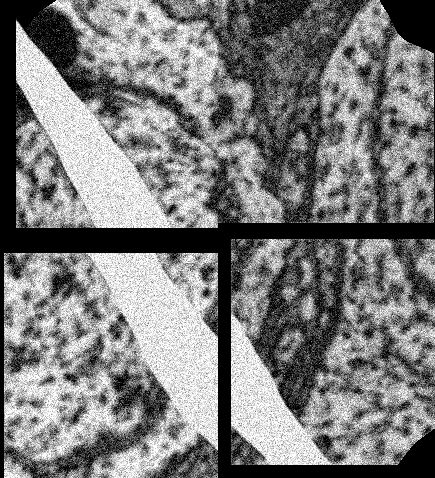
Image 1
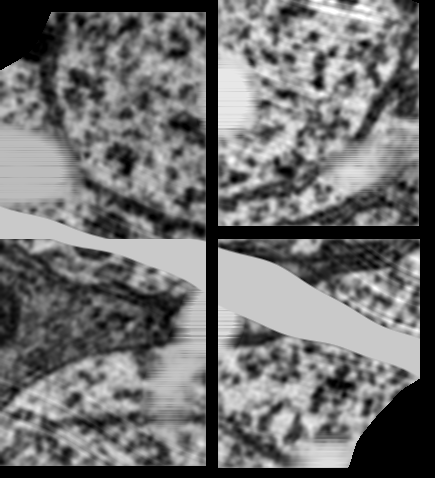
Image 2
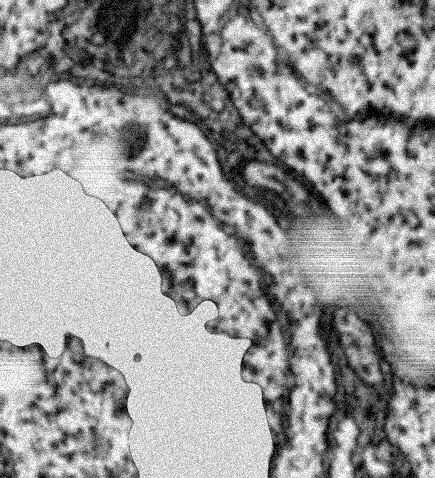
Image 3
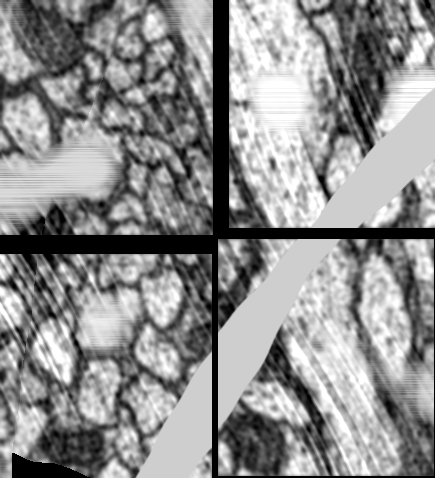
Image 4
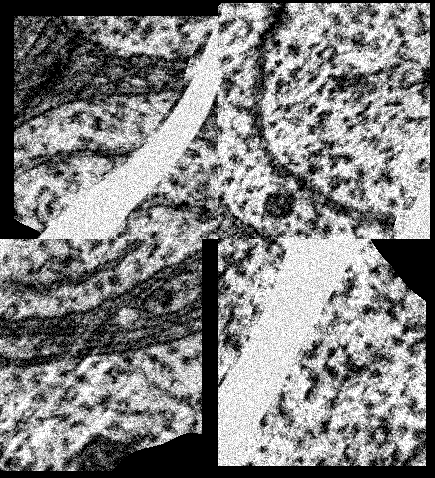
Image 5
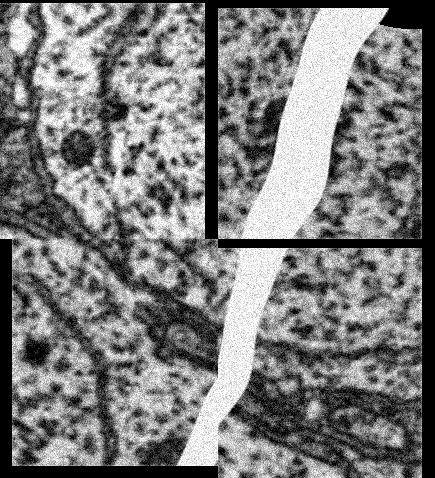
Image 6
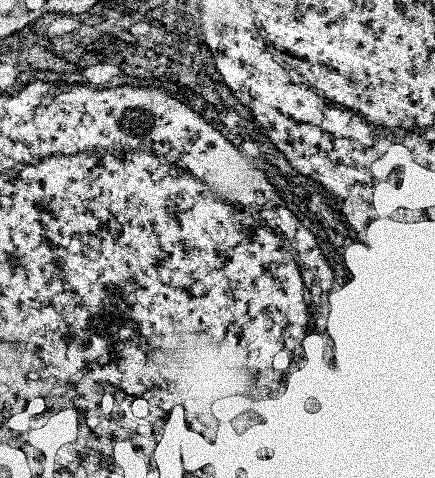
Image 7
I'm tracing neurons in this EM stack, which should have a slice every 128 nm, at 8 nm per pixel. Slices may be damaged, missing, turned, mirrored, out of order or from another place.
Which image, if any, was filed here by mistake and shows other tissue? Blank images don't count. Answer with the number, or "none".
4

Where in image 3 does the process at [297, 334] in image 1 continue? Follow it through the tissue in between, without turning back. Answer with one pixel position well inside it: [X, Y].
[358, 342]

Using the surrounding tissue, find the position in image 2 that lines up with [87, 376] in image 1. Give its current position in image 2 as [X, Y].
[296, 87]

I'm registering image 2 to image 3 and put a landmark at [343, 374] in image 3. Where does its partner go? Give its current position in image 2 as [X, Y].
[396, 188]

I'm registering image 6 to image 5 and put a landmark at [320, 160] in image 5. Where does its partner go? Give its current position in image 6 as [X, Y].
[143, 158]

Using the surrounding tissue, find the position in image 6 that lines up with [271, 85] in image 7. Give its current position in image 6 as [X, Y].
[51, 270]

